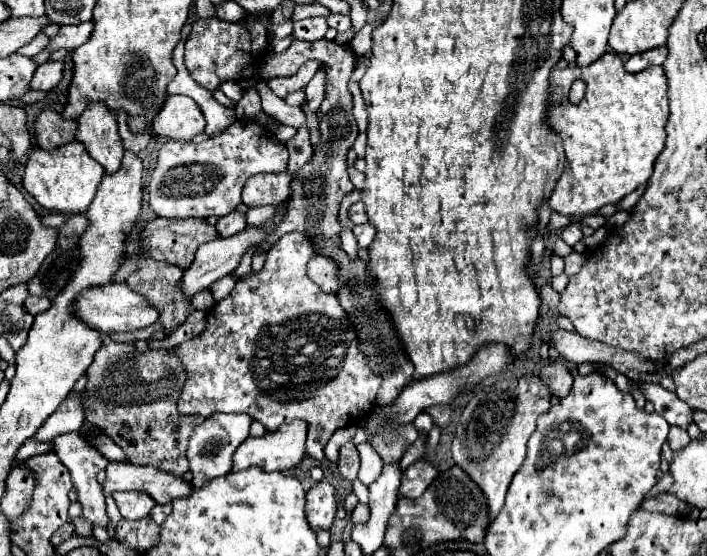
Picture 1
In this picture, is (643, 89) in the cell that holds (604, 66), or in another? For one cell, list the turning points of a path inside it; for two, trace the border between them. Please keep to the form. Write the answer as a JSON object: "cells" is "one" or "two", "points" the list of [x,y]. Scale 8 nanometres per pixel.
{"cells":"one","points":[[618,88]]}

